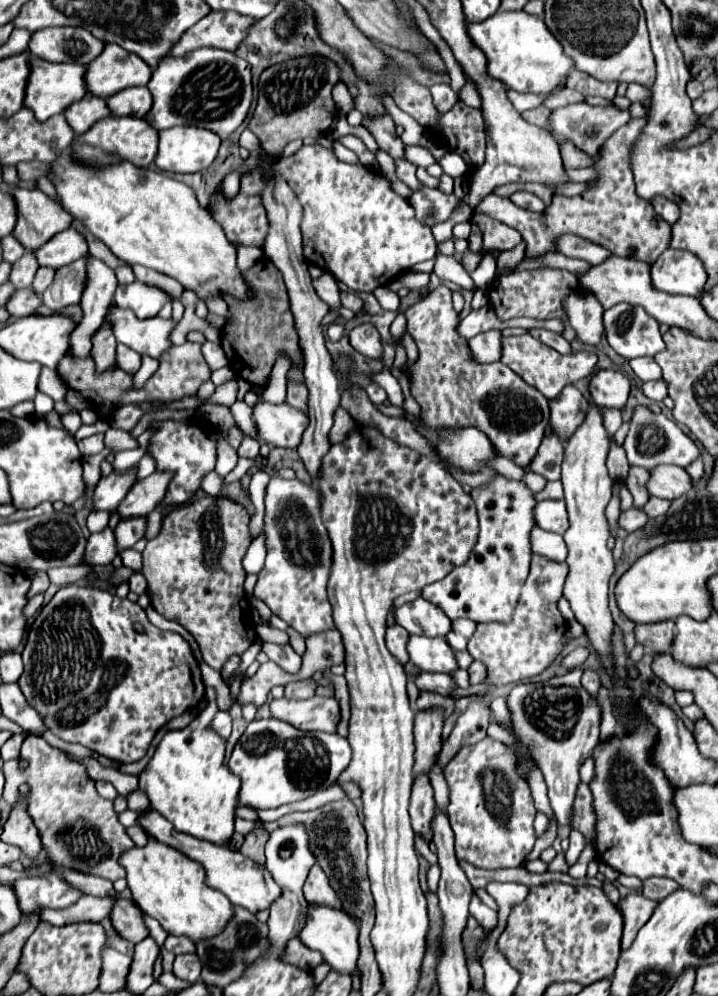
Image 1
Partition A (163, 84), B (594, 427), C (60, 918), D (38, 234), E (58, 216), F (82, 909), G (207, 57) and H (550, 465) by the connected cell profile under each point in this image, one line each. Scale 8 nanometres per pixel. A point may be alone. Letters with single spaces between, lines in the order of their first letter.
A G
B
C F
D E
H

